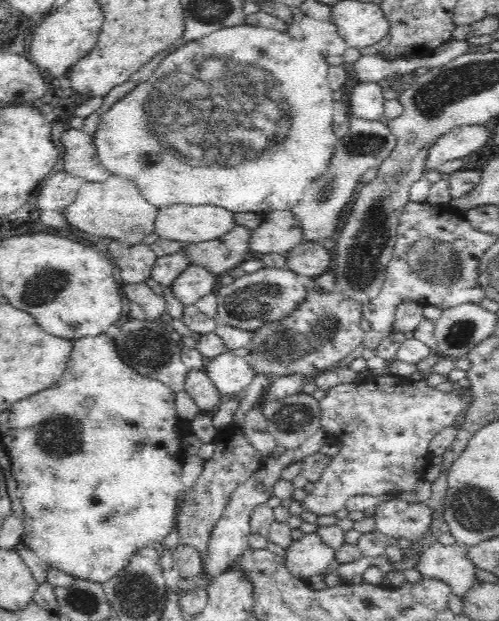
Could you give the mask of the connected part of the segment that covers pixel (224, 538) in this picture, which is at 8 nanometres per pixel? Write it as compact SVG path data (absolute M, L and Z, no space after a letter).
M319 428L311 437L308 437L299 447L285 450L279 456L265 458L262 466L251 477L242 483L230 497L227 507L224 509L219 522L215 525L210 538L208 539L208 552L204 557L204 576L207 580L212 580L216 576L220 576L222 572L227 572L227 569L245 554L245 551L250 548L250 515L257 505L273 496L273 485L280 479L280 473L292 463L301 461L308 455L313 455L321 451L321 447L327 443L325 430Z

